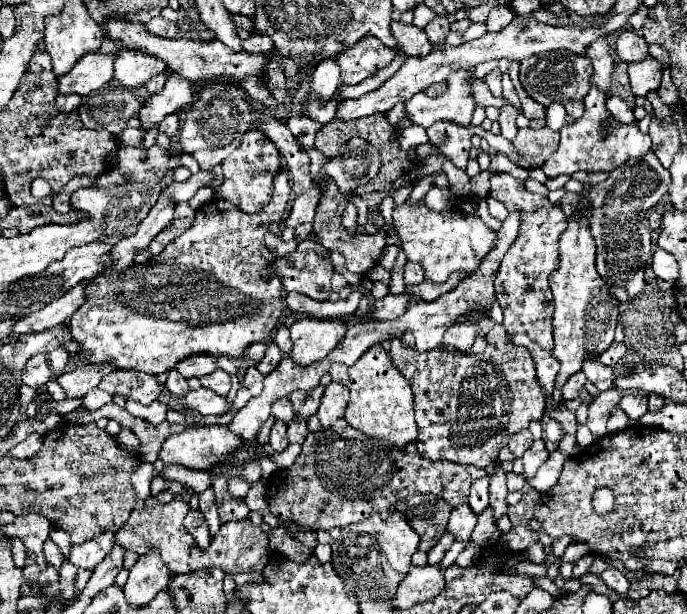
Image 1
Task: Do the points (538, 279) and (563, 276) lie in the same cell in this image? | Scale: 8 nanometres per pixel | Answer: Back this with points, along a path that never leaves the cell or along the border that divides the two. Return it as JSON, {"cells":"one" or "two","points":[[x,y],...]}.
{"cells":"two","points":[[555,358],[553,356],[554,328],[552,325],[554,300],[550,287],[550,277],[559,267],[560,237],[568,226],[568,219]]}

